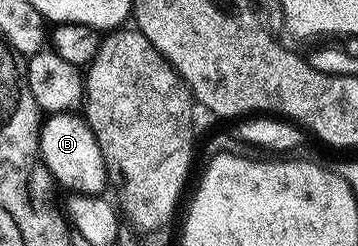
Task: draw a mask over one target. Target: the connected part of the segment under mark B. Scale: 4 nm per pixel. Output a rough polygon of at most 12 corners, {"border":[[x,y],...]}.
{"border":[[54,112],[41,161],[62,189],[100,196],[110,183],[84,115]]}

